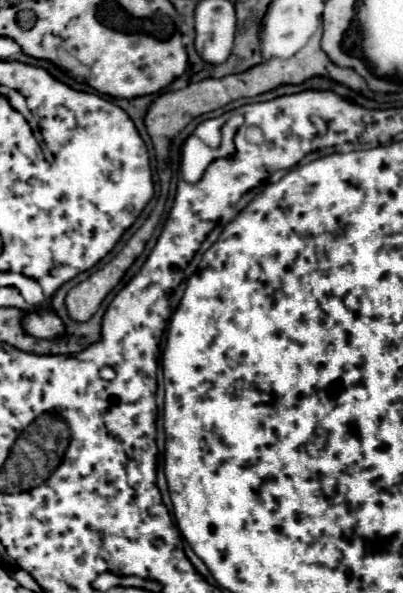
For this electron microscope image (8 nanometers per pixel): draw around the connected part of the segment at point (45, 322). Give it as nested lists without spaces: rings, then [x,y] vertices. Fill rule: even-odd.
[[[26,315],[24,329],[34,337],[58,337],[64,333],[64,325],[56,315]]]

